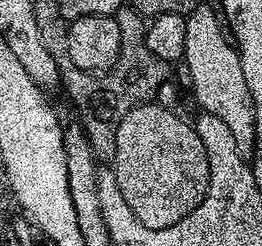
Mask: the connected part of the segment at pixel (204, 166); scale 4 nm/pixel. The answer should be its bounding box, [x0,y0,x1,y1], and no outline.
[112,103,210,229]

